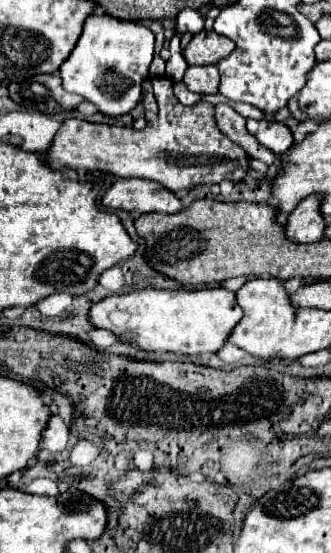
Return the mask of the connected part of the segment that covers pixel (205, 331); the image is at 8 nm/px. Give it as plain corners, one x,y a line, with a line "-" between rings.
145,288
129,294
113,294
93,304
89,320
97,328
107,328
113,334
135,332
137,346
143,350
177,352
177,354
207,354
219,352
233,328
241,322
243,310
237,304
235,292
227,288
197,288
197,290
155,290

